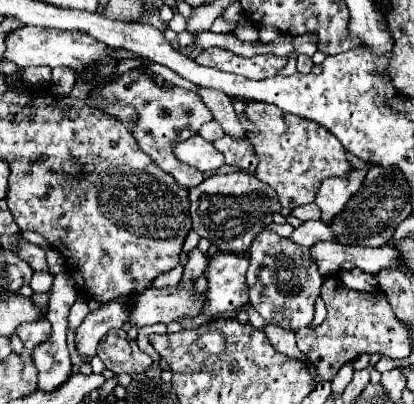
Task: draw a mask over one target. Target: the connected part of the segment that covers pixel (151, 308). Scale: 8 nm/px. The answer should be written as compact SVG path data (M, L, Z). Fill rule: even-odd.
M193 250L189 254L191 262L185 264L185 272L181 282L175 288L147 288L139 294L135 294L131 306L129 306L129 324L135 328L141 326L149 326L149 324L169 324L181 316L197 316L199 314L199 306L203 306L203 294L195 292L195 280L203 274L207 260L199 250Z

